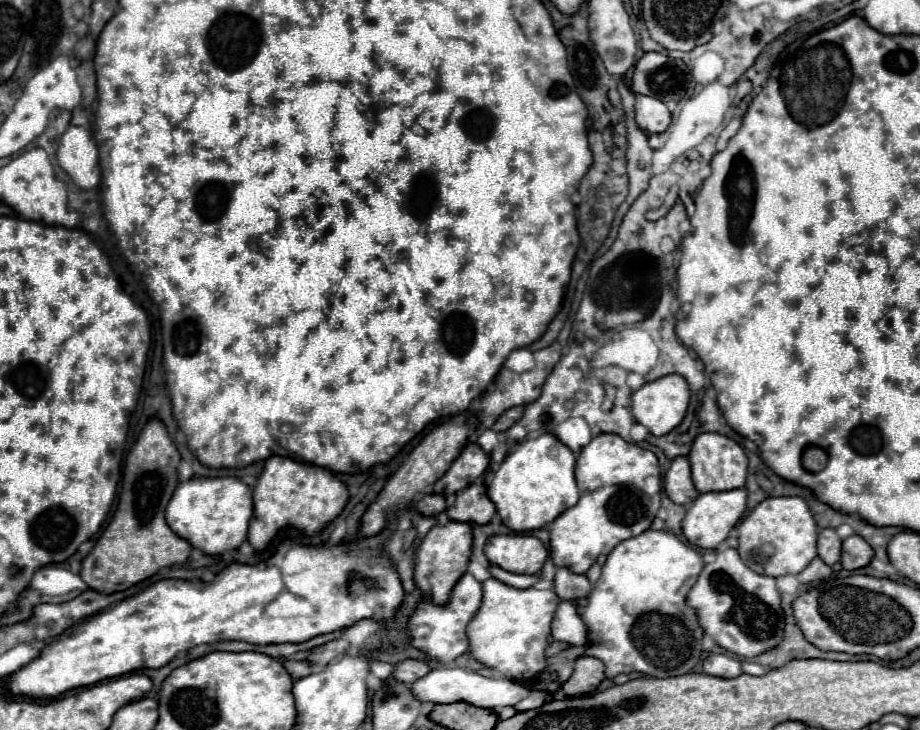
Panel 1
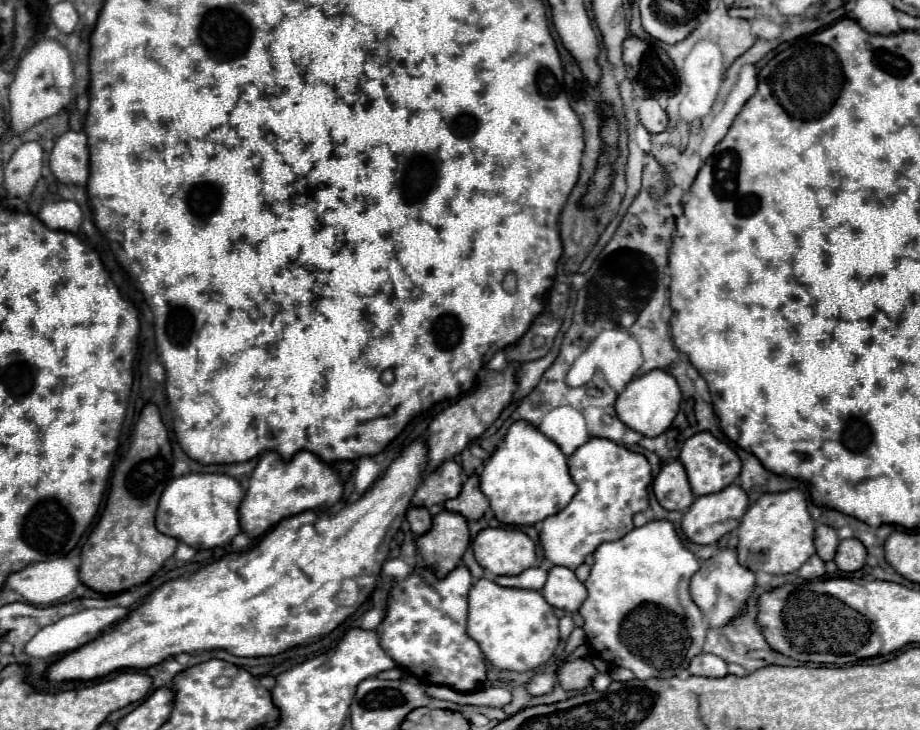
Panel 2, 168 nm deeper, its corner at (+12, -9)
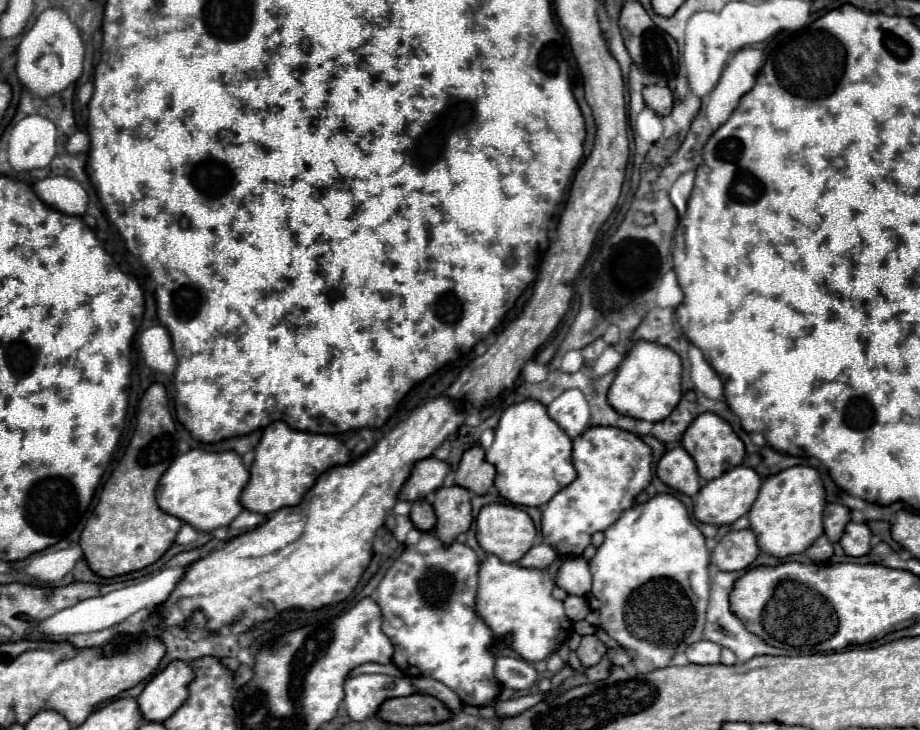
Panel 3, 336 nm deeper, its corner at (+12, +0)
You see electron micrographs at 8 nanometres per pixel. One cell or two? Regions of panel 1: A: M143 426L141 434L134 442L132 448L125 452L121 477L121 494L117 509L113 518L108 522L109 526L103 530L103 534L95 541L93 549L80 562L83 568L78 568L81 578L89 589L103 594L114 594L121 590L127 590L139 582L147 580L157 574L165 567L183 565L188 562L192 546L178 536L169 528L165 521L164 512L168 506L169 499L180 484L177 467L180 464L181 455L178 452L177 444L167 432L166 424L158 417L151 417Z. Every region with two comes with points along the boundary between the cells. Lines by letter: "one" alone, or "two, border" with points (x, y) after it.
A: one

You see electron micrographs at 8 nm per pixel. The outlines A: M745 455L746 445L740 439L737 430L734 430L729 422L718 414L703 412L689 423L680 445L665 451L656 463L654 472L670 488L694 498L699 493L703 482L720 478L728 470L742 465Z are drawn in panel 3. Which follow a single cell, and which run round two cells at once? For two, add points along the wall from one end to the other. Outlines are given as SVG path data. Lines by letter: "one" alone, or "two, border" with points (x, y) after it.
A: two, border (680, 445), (694, 461), (697, 472), (703, 481)

